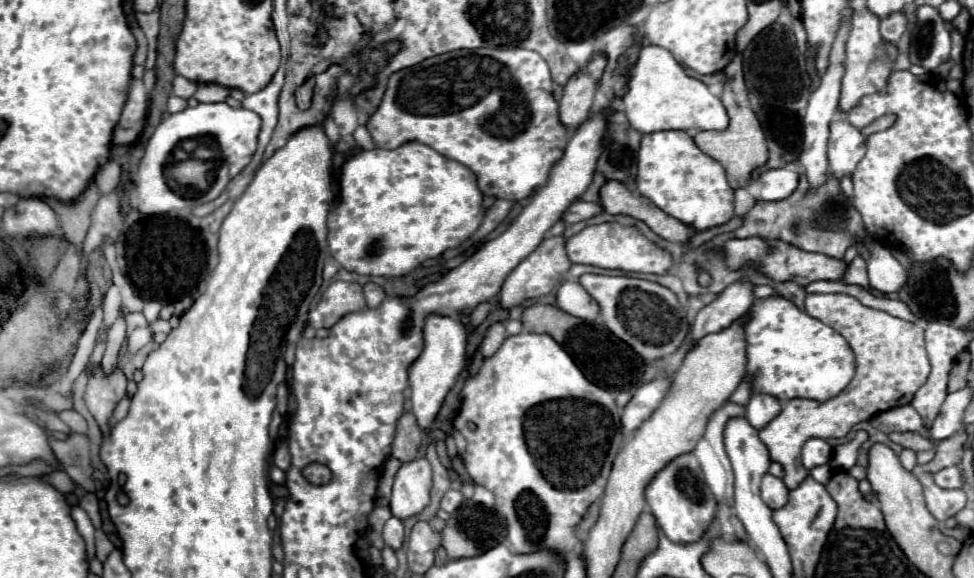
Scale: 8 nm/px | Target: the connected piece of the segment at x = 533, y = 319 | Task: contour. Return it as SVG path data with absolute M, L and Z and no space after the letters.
M532 304L522 312L520 318L522 326L526 332L536 332L536 334L550 334L554 340L564 342L566 332L572 326L578 326L582 320L558 310L556 306L542 306L542 304Z

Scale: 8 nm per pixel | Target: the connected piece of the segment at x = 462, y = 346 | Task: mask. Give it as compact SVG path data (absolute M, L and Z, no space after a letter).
M430 314L426 318L422 354L408 368L408 378L412 388L412 396L410 396L412 412L420 428L428 428L434 422L446 394L450 392L458 374L462 372L466 358L466 340L468 340L468 332L458 318L440 316L440 314Z

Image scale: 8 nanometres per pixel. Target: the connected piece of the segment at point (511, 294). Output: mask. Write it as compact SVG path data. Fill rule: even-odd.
M554 236L554 238L544 238L542 244L530 254L526 256L510 274L508 278L504 280L496 300L498 304L504 308L504 310L510 310L526 300L532 300L532 298L540 298L540 296L546 296L554 290L554 282L558 284L560 278L568 272L570 268L570 260L566 256L566 250L564 250L564 238L562 236Z

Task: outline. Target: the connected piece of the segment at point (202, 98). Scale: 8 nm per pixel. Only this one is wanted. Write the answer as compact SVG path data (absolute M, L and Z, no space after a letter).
M198 84L198 90L194 98L198 102L224 102L228 96L228 90L220 84Z

